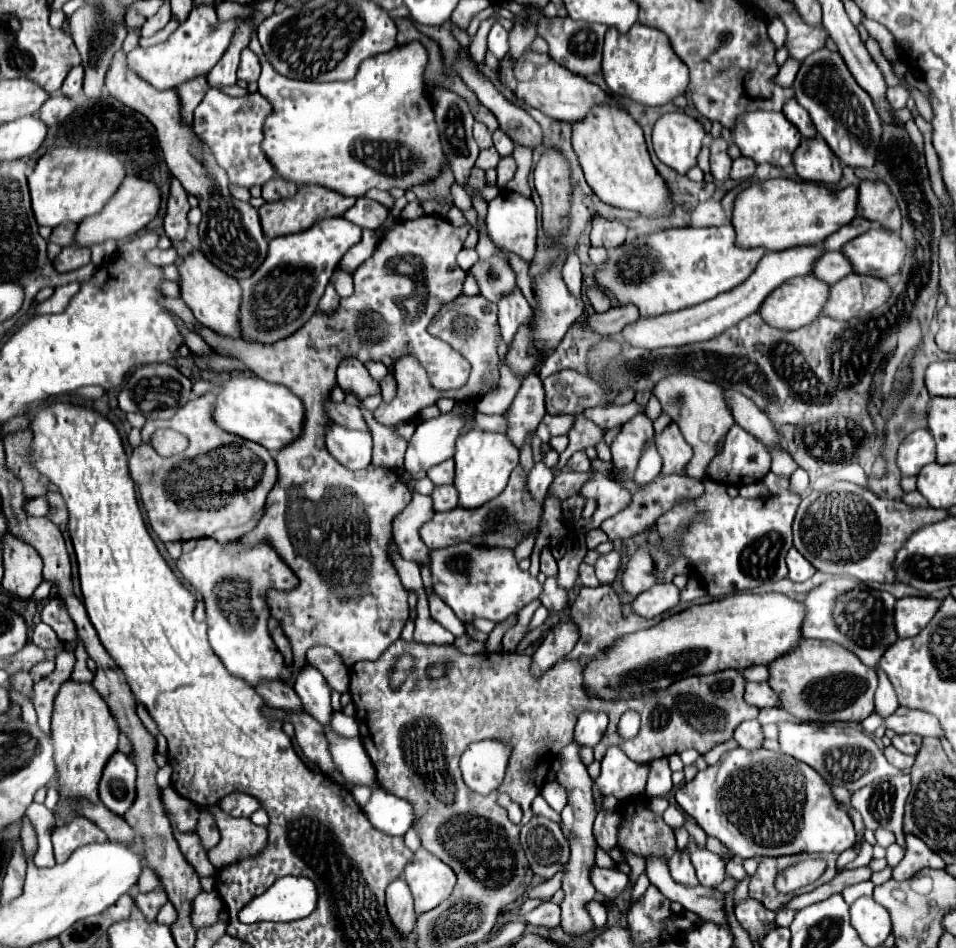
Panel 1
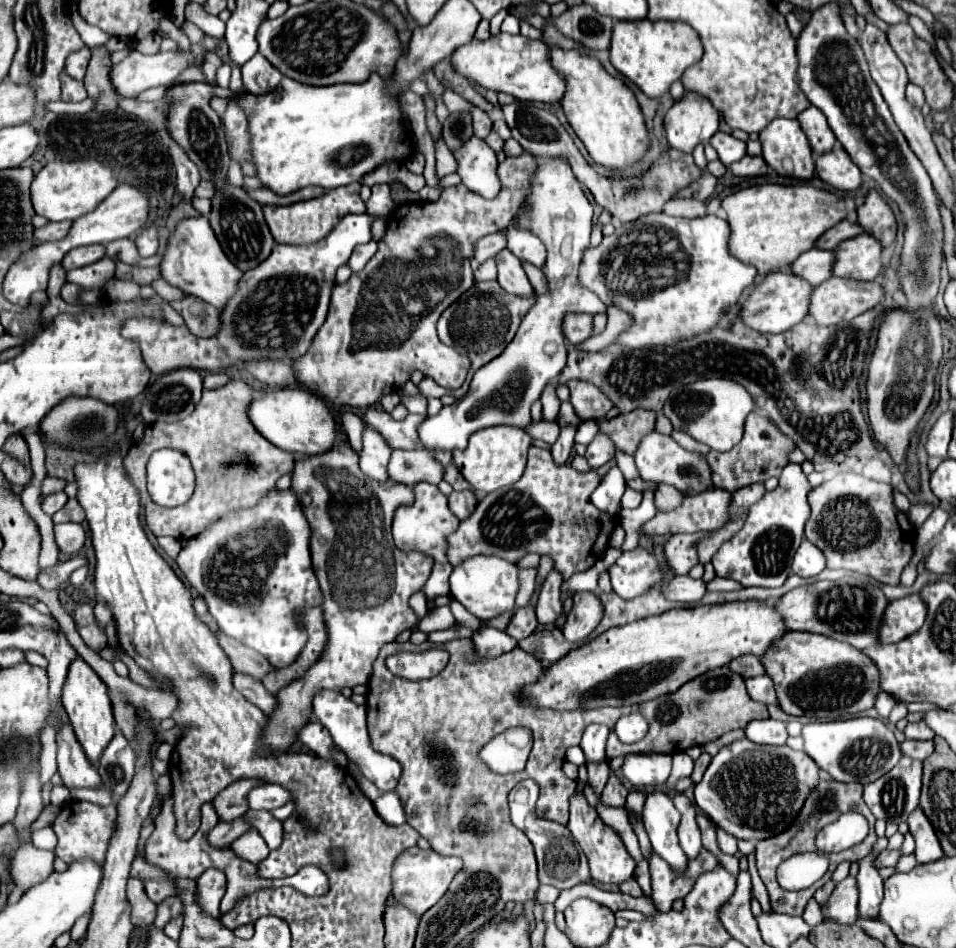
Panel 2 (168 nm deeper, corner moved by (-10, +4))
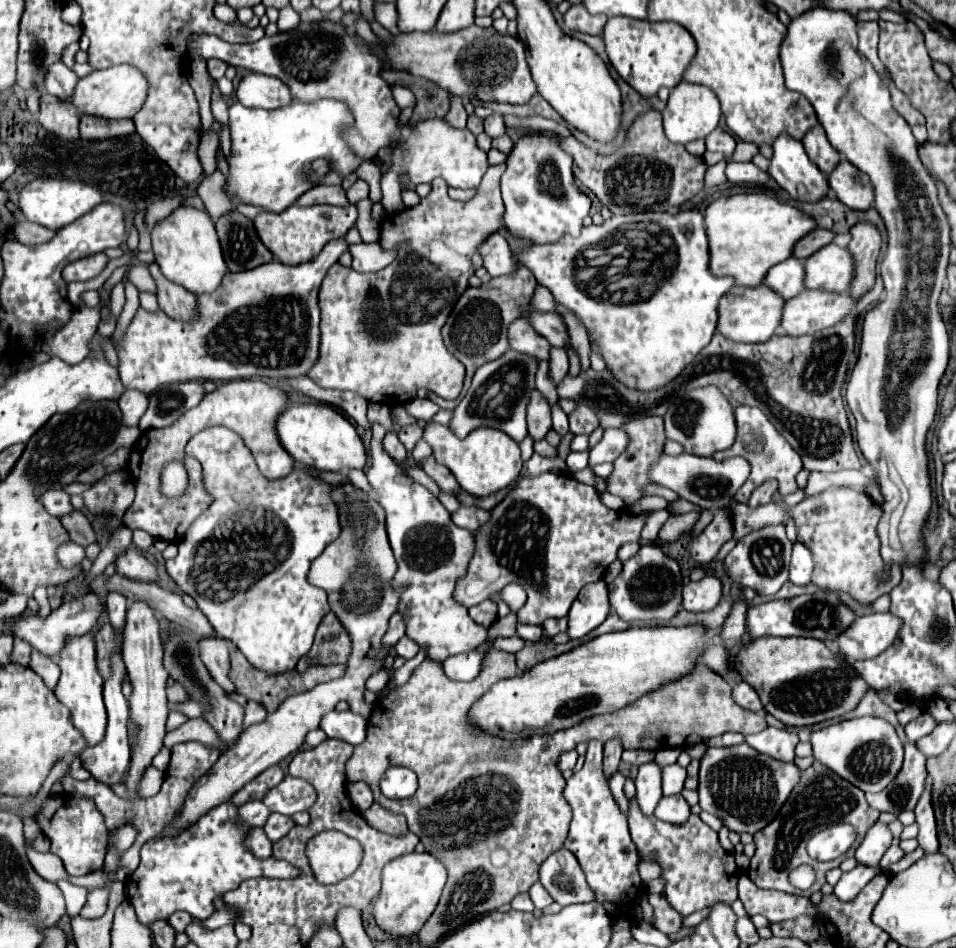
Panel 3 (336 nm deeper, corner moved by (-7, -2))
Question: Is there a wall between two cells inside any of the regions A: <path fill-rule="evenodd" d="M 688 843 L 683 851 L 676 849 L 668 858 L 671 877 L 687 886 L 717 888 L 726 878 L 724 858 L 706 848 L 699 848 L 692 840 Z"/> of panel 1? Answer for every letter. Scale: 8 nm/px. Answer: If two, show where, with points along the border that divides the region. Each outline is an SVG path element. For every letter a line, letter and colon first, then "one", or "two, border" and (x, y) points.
A: two, border (688, 847), (695, 879), (699, 884)

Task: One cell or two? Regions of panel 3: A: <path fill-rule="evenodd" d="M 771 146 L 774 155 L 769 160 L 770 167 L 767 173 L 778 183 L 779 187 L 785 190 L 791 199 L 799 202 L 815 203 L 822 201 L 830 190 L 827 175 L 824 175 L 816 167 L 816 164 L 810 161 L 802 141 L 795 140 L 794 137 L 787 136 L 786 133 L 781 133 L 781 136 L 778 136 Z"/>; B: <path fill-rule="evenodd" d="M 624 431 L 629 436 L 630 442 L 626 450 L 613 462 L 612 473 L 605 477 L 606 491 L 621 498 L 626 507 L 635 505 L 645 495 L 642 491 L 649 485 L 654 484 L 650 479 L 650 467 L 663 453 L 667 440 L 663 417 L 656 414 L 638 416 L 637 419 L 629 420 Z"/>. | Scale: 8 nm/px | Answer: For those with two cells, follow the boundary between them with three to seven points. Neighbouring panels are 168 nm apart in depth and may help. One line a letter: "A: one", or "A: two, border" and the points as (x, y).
A: one
B: one

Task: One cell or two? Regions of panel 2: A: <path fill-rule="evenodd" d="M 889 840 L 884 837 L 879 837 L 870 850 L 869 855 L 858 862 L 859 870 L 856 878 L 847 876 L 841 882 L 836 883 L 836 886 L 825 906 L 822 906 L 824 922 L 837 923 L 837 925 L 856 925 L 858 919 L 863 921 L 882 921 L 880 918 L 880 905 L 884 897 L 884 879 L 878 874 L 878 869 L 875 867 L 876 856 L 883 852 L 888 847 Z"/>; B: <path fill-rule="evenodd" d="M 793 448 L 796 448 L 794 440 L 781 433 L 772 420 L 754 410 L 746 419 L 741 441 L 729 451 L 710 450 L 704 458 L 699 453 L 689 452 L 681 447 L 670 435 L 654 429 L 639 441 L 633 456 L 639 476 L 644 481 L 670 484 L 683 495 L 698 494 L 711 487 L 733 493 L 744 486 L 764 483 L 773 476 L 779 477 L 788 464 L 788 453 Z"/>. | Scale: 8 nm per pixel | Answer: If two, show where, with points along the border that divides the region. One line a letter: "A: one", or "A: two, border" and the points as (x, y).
A: two, border (856, 878), (855, 885), (858, 892), (857, 914), (859, 918)
B: two, border (705, 458), (710, 470), (712, 486)

